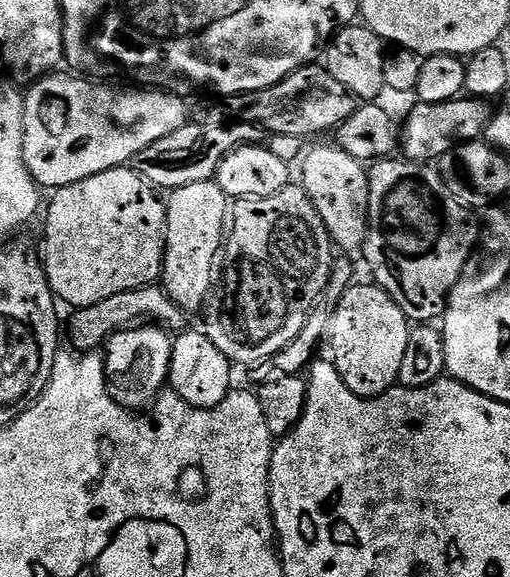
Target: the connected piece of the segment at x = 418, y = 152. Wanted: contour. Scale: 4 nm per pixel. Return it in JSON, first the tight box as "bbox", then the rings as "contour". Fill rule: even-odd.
{"bbox":[399,98,493,162],"contour":[[[458,98],[438,104],[414,103],[409,117],[399,132],[399,148],[404,159],[414,162],[437,162],[457,144],[484,137],[485,127],[493,119],[490,101],[476,98]],[[405,151],[405,152],[404,152]]]}

